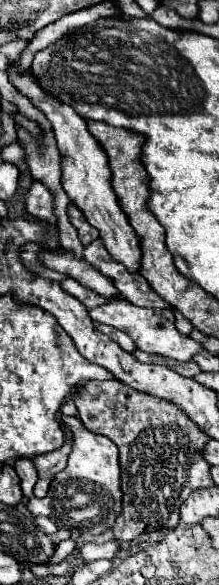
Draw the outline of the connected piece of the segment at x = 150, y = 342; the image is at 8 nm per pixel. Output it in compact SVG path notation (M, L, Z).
M112 299L112 301L108 301L108 303L100 305L100 307L90 309L88 315L96 323L104 323L104 325L116 327L120 331L126 331L134 339L136 347L140 351L146 351L146 353L164 355L164 357L170 357L170 359L176 359L176 361L190 361L194 357L194 353L198 353L202 349L200 343L196 343L188 335L178 333L176 325L174 325L172 311L152 311L152 309L136 307L136 305L128 303L126 299Z

